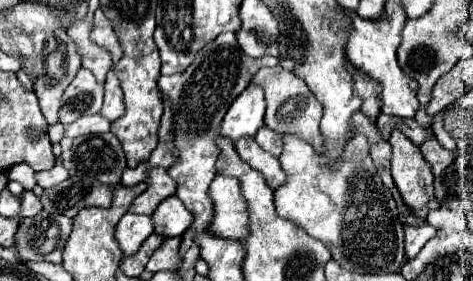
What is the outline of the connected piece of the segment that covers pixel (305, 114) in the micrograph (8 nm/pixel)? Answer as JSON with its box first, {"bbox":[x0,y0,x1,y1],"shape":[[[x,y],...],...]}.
{"bbox":[252,66,322,154],"shape":[[[274,66],[274,68],[262,68],[258,70],[258,74],[252,78],[252,84],[260,86],[266,94],[266,116],[264,122],[270,130],[276,130],[280,134],[296,134],[302,140],[310,142],[312,148],[320,154],[320,118],[322,118],[322,106],[320,102],[314,98],[314,94],[308,90],[308,86],[296,76],[290,74],[288,70],[284,70],[282,66]]]}

